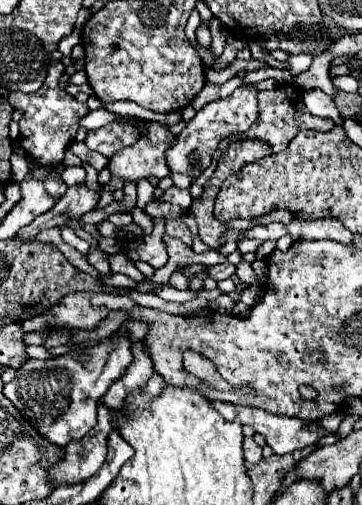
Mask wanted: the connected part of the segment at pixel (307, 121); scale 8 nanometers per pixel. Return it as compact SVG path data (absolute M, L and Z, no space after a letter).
M282 83L272 91L260 91L258 93L258 119L256 123L244 133L246 137L262 137L274 153L280 153L288 147L288 143L304 129L316 129L316 131L330 131L334 127L332 119L326 117L314 117L308 113L300 89L290 83Z

